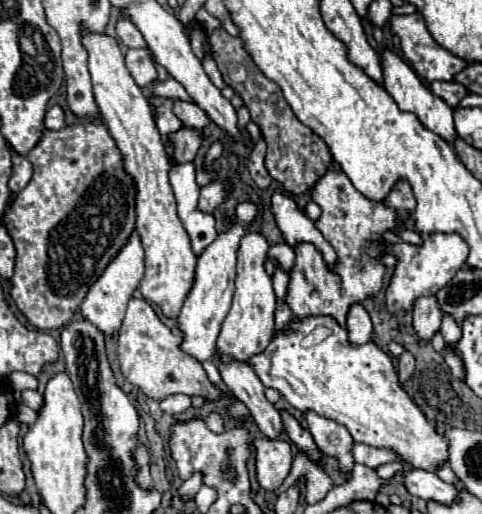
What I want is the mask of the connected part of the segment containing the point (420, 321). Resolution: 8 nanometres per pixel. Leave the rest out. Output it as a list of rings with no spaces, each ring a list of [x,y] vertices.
[[[436,295],[420,297],[414,301],[414,329],[420,339],[432,339],[432,335],[440,329],[442,309]]]

